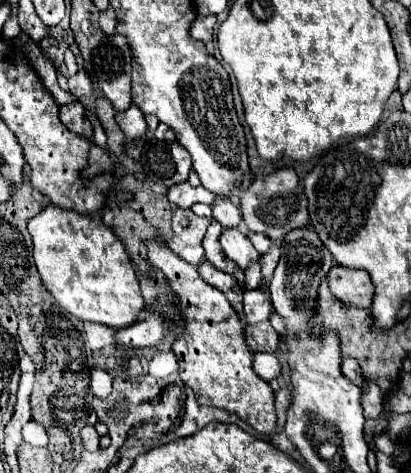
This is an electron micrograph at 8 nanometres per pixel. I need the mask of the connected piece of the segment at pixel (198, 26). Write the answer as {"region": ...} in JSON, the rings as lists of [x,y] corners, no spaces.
{"region":[[[198,16],[198,20],[194,20],[194,26],[190,30],[192,38],[200,42],[210,42],[213,40],[214,24],[216,16]]]}

